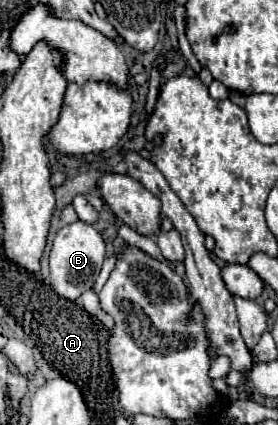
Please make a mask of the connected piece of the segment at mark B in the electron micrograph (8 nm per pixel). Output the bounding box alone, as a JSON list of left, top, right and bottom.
[50,221,104,301]

